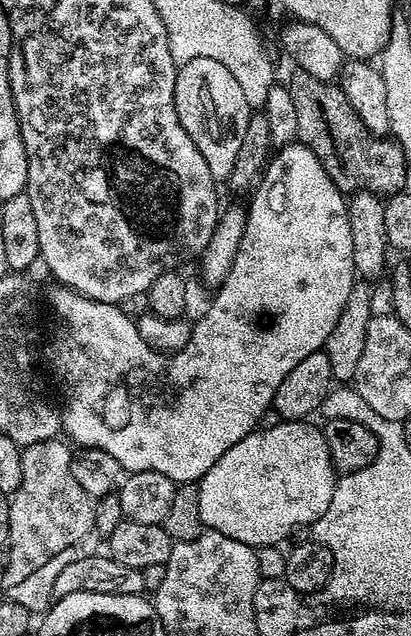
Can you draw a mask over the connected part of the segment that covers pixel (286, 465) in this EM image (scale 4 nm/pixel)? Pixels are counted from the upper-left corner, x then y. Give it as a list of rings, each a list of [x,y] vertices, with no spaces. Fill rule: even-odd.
[[[276,421],[273,427],[268,427],[265,431],[263,429],[257,429],[252,434],[246,436],[245,439],[239,439],[229,451],[222,453],[222,457],[218,457],[218,461],[214,461],[214,465],[198,483],[200,489],[198,505],[202,509],[202,521],[204,522],[205,528],[222,533],[226,537],[234,537],[234,541],[242,541],[248,547],[255,549],[257,547],[271,547],[273,545],[283,544],[283,539],[287,540],[291,536],[294,528],[308,527],[316,522],[316,518],[330,505],[332,491],[336,487],[337,476],[332,470],[330,453],[324,440],[323,430],[319,426],[311,427],[309,423],[308,421]]]

